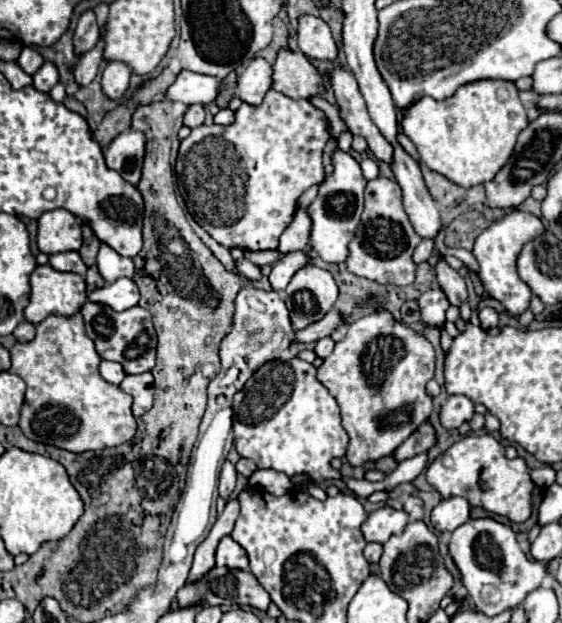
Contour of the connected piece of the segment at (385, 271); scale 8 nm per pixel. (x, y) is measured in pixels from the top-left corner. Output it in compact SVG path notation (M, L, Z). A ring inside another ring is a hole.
M380 176L368 182L364 194L366 194L366 206L356 236L350 242L350 256L346 260L348 270L356 276L374 280L378 284L394 284L394 286L412 284L416 278L416 264L412 260L412 252L422 238L414 232L414 226L404 210L400 186L396 184L396 180Z

